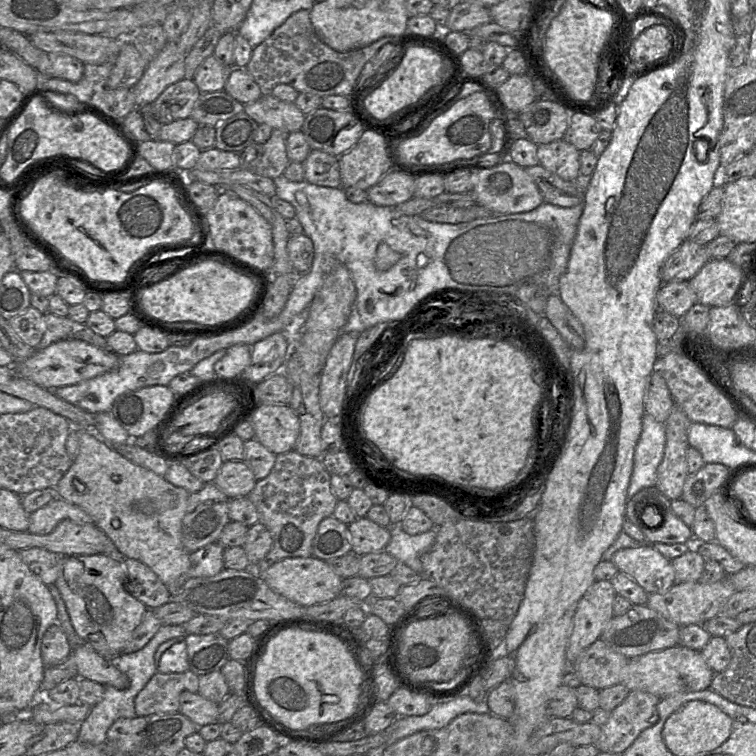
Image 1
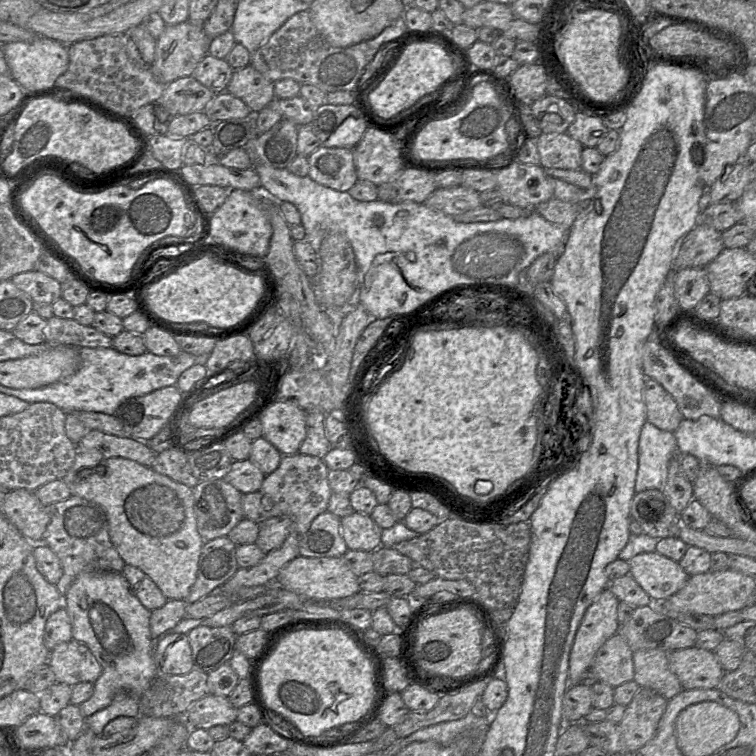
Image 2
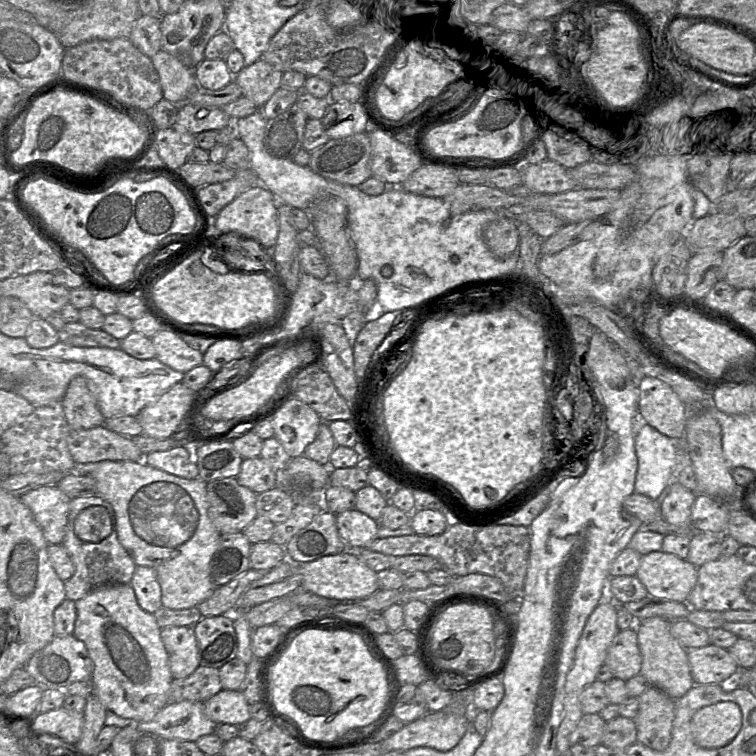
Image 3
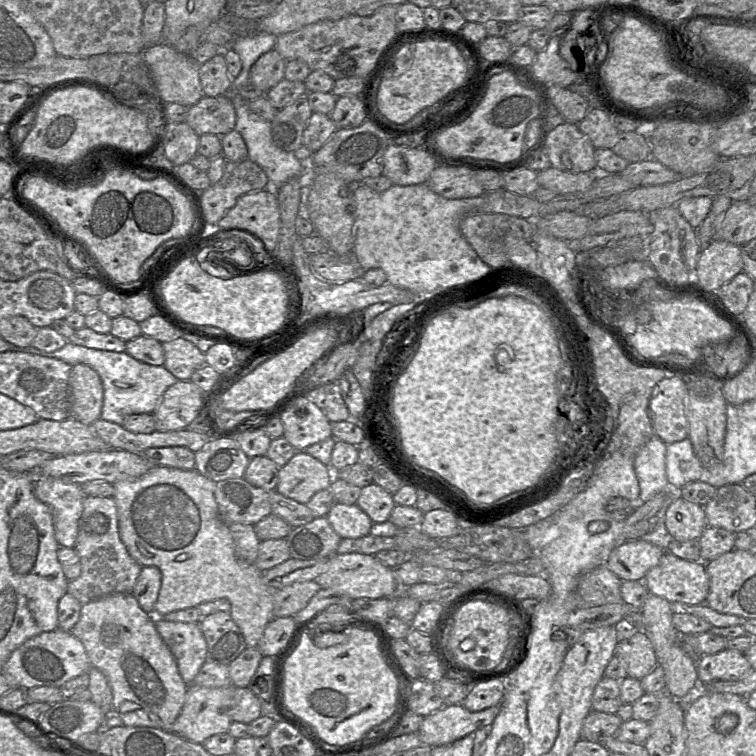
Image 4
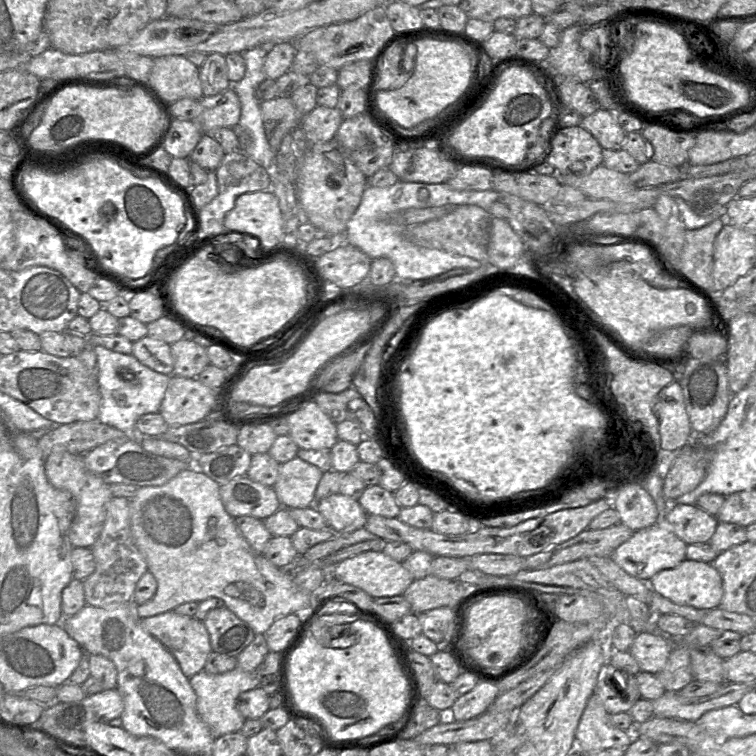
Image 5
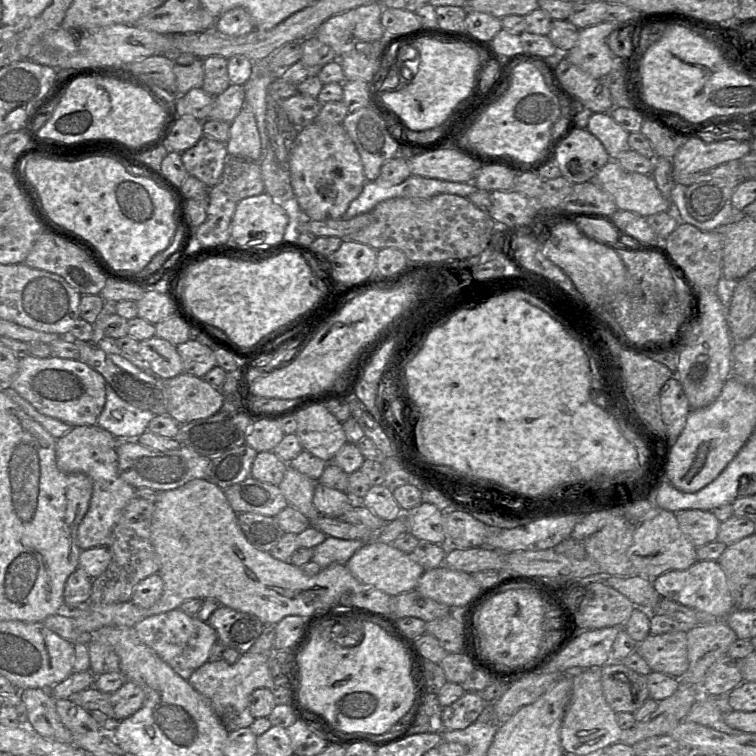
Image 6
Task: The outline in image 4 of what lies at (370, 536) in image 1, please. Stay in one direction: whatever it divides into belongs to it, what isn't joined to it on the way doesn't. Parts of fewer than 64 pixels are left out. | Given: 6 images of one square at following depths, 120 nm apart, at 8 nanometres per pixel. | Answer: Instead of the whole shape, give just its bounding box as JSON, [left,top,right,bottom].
[326,503,370,538]

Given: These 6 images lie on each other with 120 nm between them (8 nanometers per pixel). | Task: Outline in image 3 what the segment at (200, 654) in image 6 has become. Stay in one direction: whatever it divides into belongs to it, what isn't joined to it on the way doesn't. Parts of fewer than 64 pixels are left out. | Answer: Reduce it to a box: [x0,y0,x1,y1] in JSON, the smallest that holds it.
[160,626,200,679]

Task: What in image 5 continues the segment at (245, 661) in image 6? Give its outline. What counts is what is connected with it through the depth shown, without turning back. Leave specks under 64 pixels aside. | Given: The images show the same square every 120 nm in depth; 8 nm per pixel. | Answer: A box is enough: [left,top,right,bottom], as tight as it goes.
[189,666,260,738]

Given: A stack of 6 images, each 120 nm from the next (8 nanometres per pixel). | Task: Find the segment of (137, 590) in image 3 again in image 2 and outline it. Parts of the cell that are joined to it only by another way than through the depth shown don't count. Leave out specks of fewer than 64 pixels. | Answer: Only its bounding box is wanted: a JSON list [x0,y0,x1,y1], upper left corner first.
[122,564,168,610]

